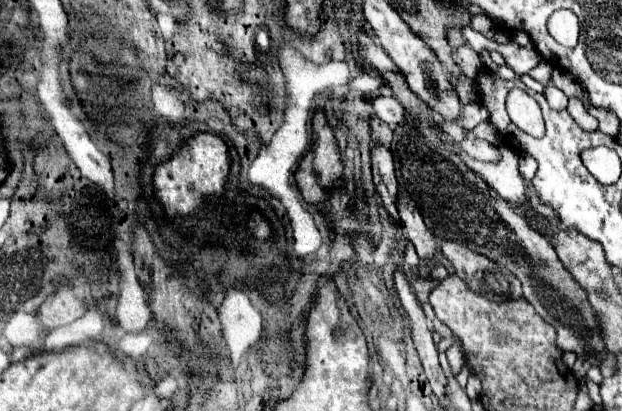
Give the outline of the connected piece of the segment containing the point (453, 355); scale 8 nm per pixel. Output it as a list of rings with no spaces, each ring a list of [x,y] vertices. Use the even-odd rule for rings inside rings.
[[[450,348],[446,352],[446,356],[448,356],[448,362],[452,366],[452,374],[458,376],[460,370],[462,370],[462,366],[464,366],[464,352],[462,352],[462,348]]]

